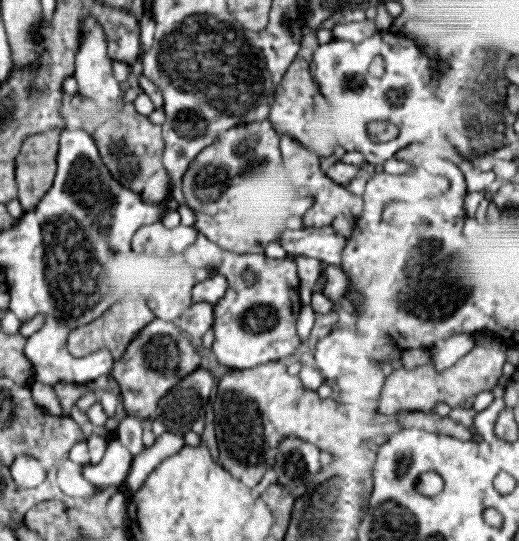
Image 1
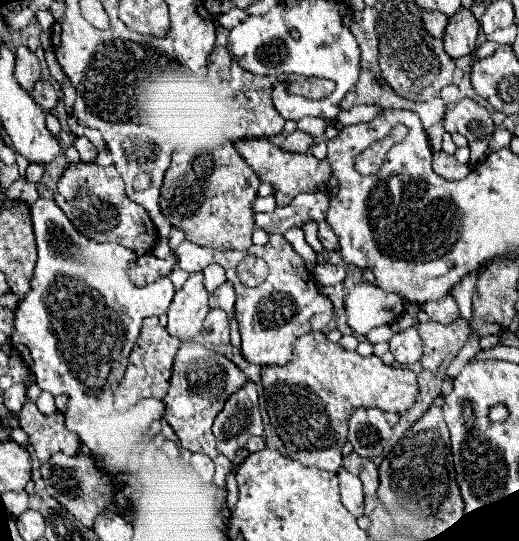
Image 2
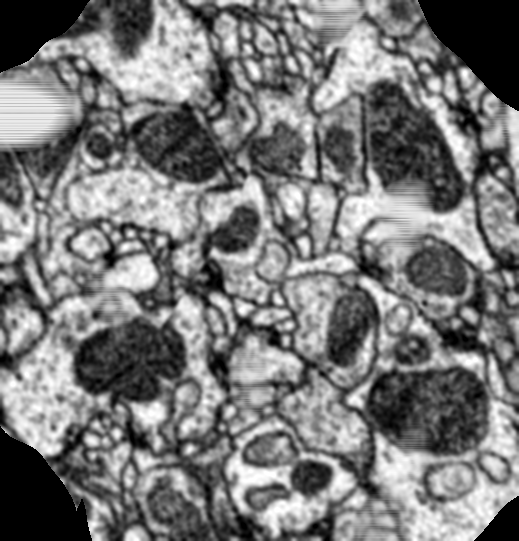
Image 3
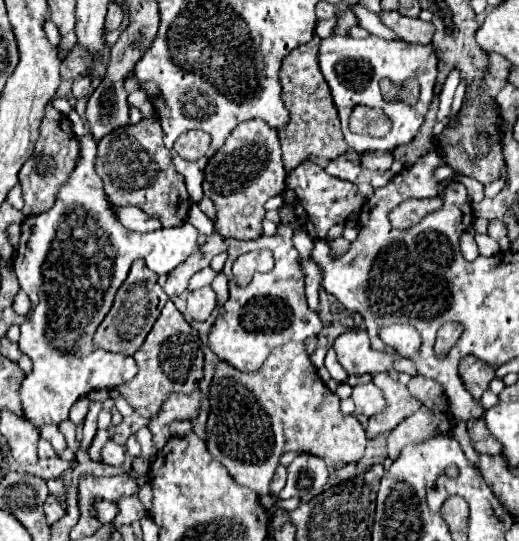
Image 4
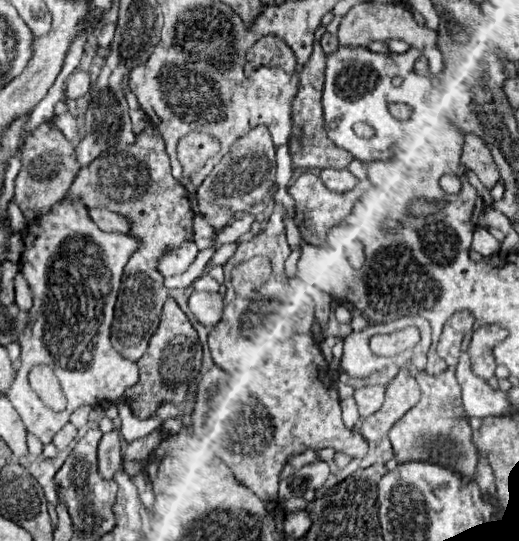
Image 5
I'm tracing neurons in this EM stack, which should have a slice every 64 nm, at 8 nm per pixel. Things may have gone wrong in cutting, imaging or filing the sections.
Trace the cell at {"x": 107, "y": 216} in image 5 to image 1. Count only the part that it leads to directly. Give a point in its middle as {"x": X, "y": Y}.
{"x": 154, "y": 239}

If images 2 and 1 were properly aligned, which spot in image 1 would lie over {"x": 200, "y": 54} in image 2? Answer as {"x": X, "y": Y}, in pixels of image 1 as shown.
{"x": 283, "y": 56}

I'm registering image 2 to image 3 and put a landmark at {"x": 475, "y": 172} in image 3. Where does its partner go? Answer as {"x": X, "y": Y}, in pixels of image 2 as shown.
{"x": 32, "y": 301}

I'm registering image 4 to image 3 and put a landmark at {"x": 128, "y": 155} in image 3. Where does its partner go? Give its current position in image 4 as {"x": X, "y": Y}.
{"x": 285, "y": 446}

